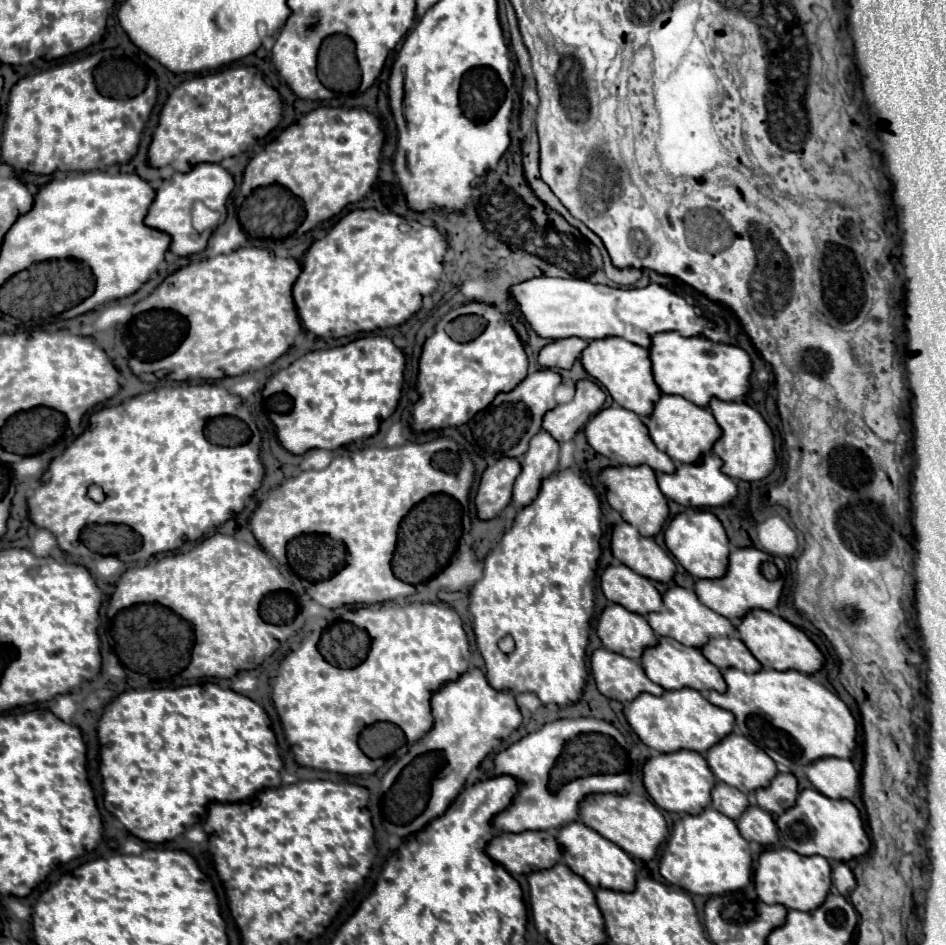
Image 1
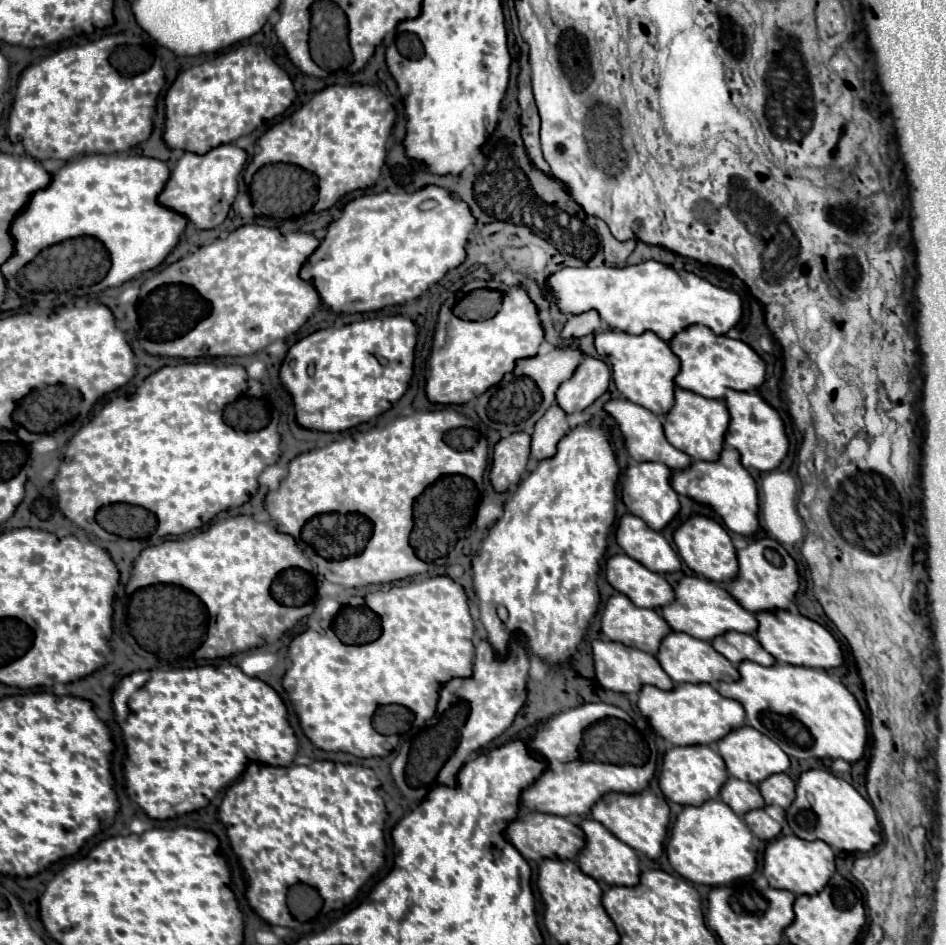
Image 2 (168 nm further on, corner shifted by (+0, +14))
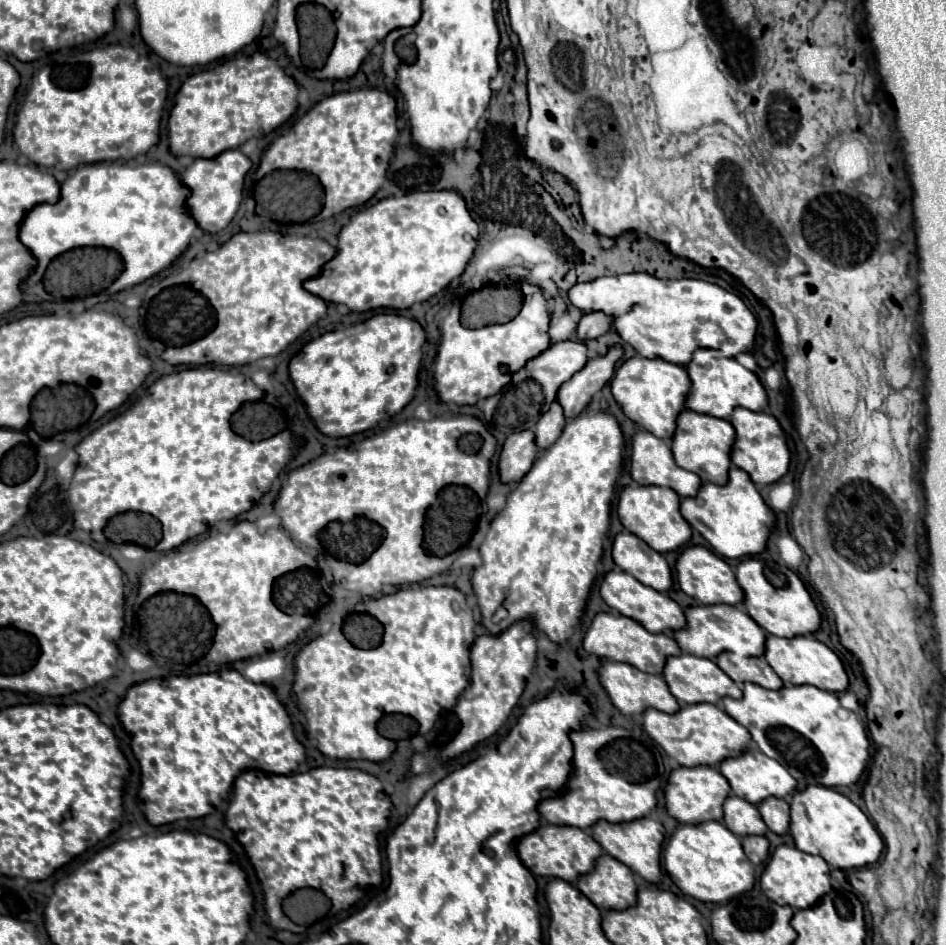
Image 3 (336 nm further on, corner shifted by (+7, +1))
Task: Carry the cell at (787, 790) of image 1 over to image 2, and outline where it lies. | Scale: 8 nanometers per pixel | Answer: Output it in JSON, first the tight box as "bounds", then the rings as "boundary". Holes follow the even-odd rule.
{"bounds":[760,774,794,808],"boundary":[[[774,774],[766,778],[760,786],[760,792],[764,796],[766,804],[778,804],[782,808],[788,808],[794,802],[794,782],[788,774]]]}

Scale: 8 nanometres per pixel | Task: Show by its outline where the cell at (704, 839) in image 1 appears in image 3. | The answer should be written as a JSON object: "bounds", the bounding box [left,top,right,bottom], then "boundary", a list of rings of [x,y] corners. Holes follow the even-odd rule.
{"bounds":[663,821,755,903],"boundary":[[[705,821],[697,825],[681,823],[663,851],[663,865],[671,881],[697,901],[725,903],[735,895],[749,891],[755,881],[755,871],[743,853],[741,839],[721,821]]]}

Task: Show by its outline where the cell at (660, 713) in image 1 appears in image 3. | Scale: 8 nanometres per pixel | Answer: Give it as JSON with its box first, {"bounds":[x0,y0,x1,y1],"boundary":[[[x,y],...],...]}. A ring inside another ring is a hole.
{"bounds":[643,703,751,767],"boundary":[[[713,703],[683,705],[677,713],[663,713],[657,709],[647,709],[643,713],[643,727],[647,735],[655,743],[659,743],[665,749],[665,753],[683,767],[719,765],[727,757],[741,755],[751,743],[749,731]]]}

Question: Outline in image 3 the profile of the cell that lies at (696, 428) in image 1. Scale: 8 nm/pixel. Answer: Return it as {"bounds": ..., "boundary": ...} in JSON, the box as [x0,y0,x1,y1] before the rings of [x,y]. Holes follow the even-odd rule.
{"bounds":[671,409,735,485],"boundary":[[[683,409],[677,417],[677,429],[671,439],[671,451],[679,467],[697,473],[703,481],[723,485],[727,481],[727,471],[731,467],[733,439],[735,439],[735,429],[729,421]]]}

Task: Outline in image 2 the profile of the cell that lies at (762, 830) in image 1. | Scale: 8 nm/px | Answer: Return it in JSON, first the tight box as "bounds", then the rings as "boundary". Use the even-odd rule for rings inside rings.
{"bounds":[744,810,782,842],"boundary":[[[750,810],[744,816],[744,822],[750,826],[752,834],[764,842],[774,840],[782,830],[782,826],[776,820],[772,820],[764,810]]]}

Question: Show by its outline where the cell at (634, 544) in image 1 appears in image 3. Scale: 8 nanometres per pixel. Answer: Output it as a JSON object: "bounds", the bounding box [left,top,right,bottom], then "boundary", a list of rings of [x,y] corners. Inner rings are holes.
{"bounds":[613,531,673,591],"boundary":[[[623,531],[615,537],[613,561],[625,573],[633,575],[637,581],[653,587],[655,591],[669,591],[669,587],[673,585],[671,569],[665,557],[629,531]]]}

